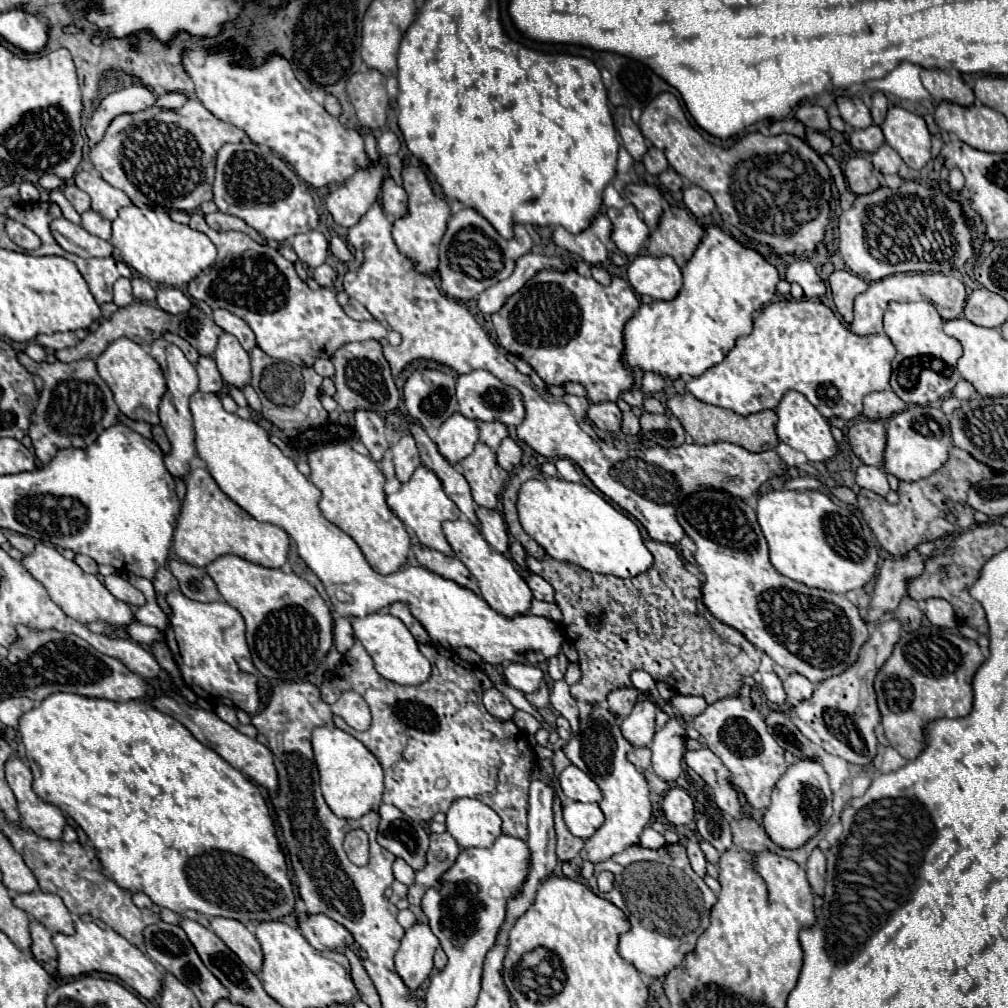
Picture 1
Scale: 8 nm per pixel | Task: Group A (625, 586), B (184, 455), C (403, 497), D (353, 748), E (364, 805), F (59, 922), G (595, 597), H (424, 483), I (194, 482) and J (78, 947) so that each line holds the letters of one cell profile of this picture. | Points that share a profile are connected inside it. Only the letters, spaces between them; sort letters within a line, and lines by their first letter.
A G
B
C H
D E
F
I
J

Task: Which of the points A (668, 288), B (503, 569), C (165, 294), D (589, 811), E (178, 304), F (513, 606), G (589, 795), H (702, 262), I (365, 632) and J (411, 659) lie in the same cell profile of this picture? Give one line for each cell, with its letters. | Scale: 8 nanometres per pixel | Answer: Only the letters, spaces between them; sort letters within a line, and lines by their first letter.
A
B F
C E
D
G
H
I J

